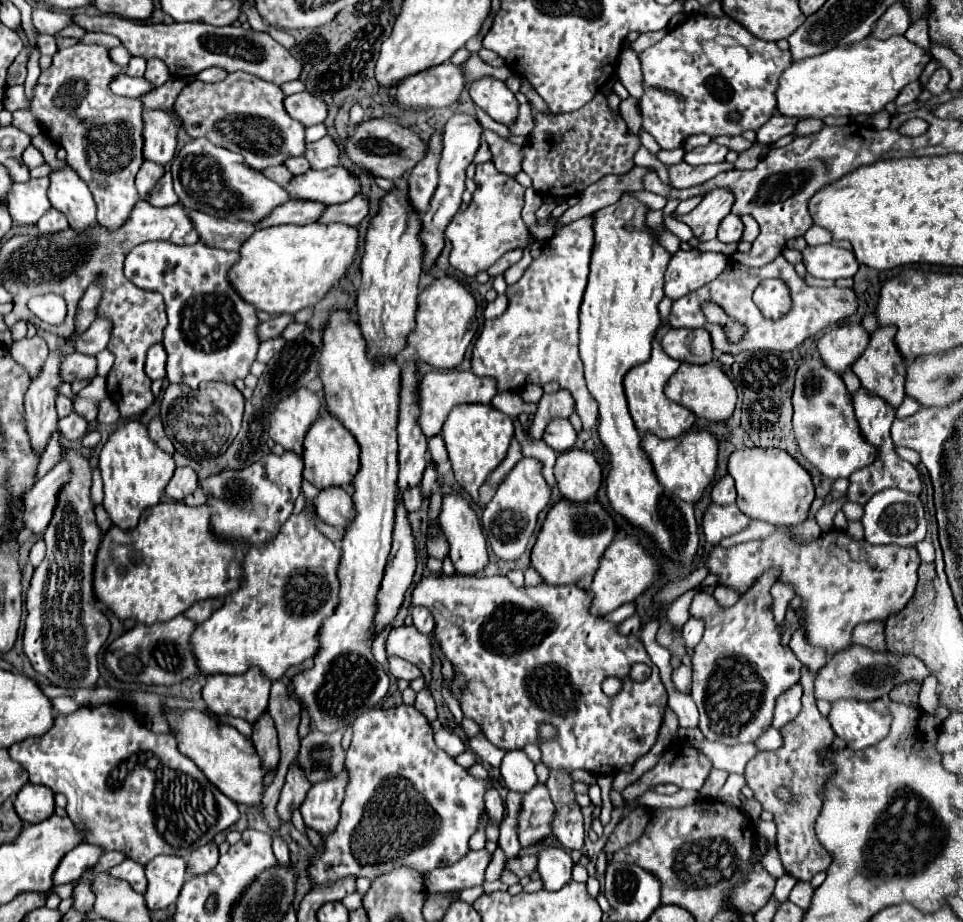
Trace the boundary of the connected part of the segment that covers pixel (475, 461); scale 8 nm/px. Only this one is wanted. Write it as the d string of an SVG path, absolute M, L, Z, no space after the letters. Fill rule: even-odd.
M459 404L451 410L443 424L443 438L457 482L477 502L479 486L505 458L507 446L513 438L513 420L489 404Z

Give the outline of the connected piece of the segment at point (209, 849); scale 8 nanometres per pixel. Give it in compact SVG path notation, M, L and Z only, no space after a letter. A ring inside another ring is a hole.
M209 842L209 844L203 844L201 848L197 848L191 858L187 860L187 872L191 876L197 876L197 874L207 874L209 870L213 870L217 866L217 860L219 860L219 846L215 842Z

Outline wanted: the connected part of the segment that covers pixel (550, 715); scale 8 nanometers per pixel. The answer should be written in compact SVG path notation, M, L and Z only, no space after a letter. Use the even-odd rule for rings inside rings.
M429 576L429 578L423 578L415 590L413 590L413 604L415 606L425 606L429 608L429 612L433 612L435 616L435 638L441 646L441 652L443 656L453 664L453 680L451 680L451 692L453 696L457 698L459 706L461 706L461 712L465 718L471 718L479 724L479 728L485 732L487 740L493 742L497 748L509 752L509 750L522 750L524 746L529 742L535 742L539 744L541 752L543 752L543 764L549 768L549 770L587 770L591 774L599 774L599 776L607 776L607 774L617 774L623 766L627 764L635 764L641 756L645 756L657 742L657 734L659 734L659 728L661 728L661 722L663 722L663 710L667 706L667 692L665 692L665 686L659 678L659 670L657 666L649 660L643 644L639 638L635 636L621 636L617 632L617 624L613 622L607 622L599 616L591 616L589 614L589 592L581 590L581 588L575 588L575 586L549 586L549 584L539 584L539 586L533 586L533 588L517 588L513 586L505 576L493 576L493 578L477 578L477 576L451 576L451 578L443 578L443 576ZM637 662L643 662L647 666L651 666L651 676L643 682L633 682L629 672L631 672L631 666L637 664ZM605 678L619 678L623 682L623 688L617 696L609 698L603 694L601 690L601 682ZM543 724L551 724L555 726L557 734L553 740L541 740L539 738L539 728Z

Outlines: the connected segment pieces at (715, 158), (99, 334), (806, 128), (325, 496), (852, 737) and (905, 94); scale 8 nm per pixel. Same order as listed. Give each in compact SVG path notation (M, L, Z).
M711 142L707 146L699 146L691 152L685 152L685 162L687 164L693 164L693 166L701 166L701 164L717 164L717 162L723 162L725 156L727 156L727 148L717 144L717 142Z
M99 316L87 332L83 332L77 340L75 340L75 348L81 354L89 354L95 356L99 352L103 352L109 344L109 336L111 336L113 326L105 320L105 316Z
M813 118L813 120L799 120L797 122L797 128L795 128L795 136L805 136L805 134L813 134L813 132L817 132L817 130L821 130L821 126L823 126L823 122L821 120L817 120L817 118Z
M331 486L325 488L317 494L317 498L313 500L315 512L317 516L331 524L331 526L347 526L349 520L353 518L353 500L351 494L347 490L343 490L341 486Z
M839 700L839 702L833 702L831 712L829 712L827 718L829 718L831 728L835 730L835 734L841 740L845 740L851 750L863 750L863 748L869 748L869 746L881 742L889 734L891 720L893 720L885 700L871 700L871 702Z
M911 82L911 84L907 84L907 86L901 90L901 94L895 98L895 104L897 104L897 106L903 106L903 104L909 104L909 102L915 102L921 92L923 92L921 82Z

